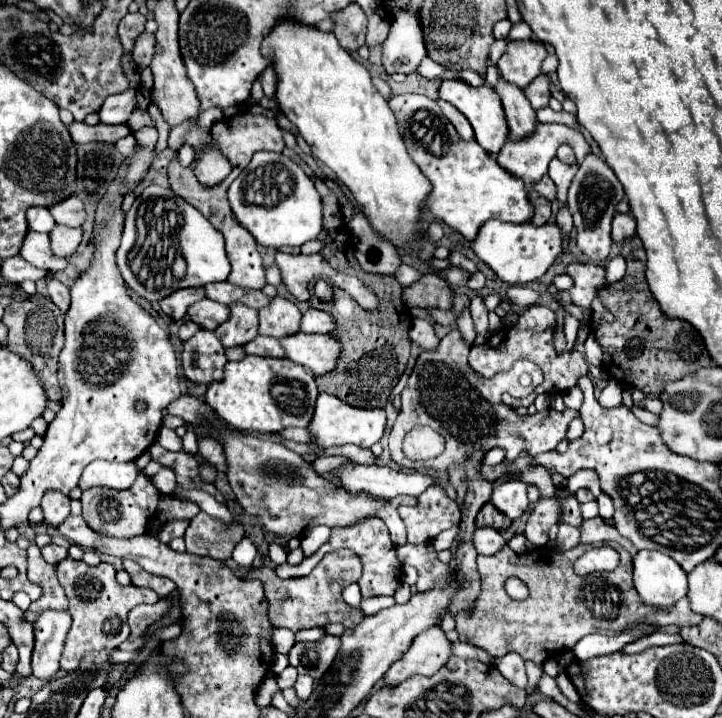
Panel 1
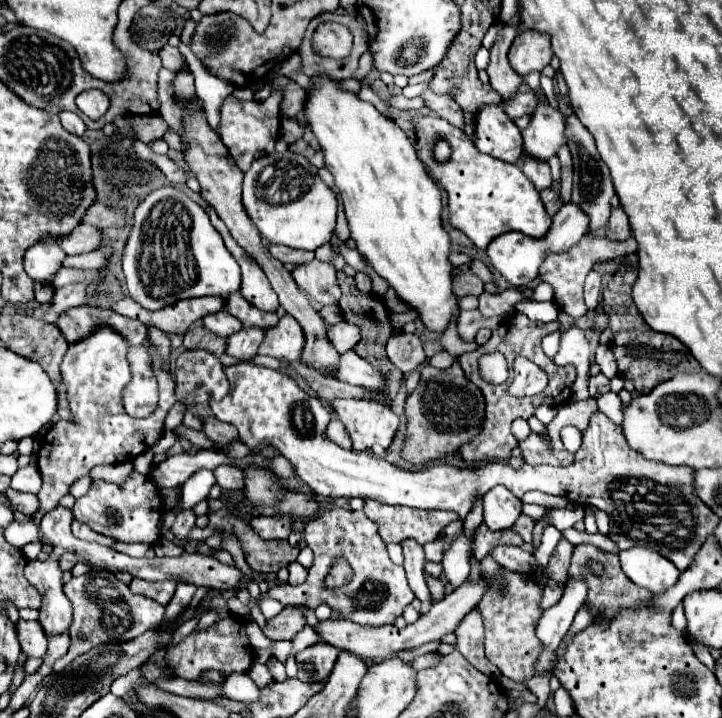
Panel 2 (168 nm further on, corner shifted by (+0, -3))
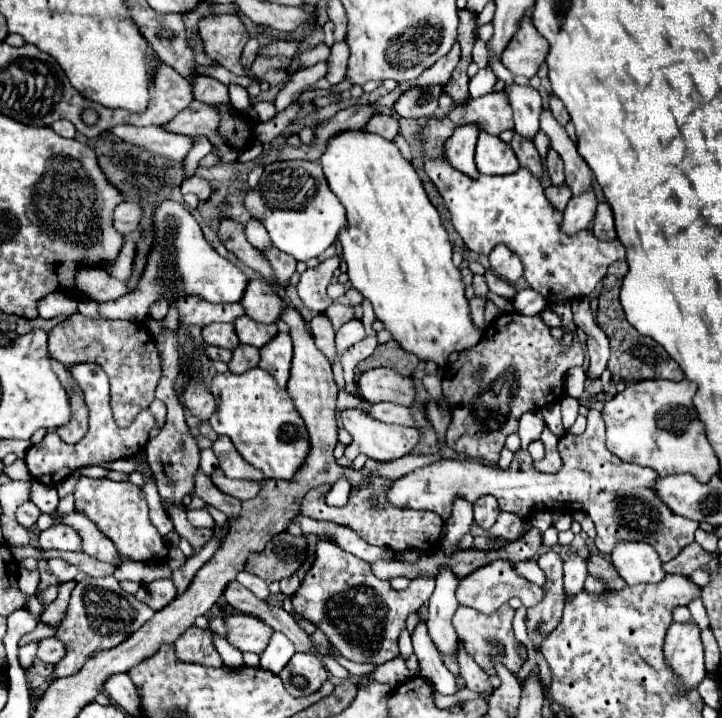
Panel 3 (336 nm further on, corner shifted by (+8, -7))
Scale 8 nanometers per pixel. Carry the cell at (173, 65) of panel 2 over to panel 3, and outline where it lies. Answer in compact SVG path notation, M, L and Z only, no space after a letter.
M196 74L190 80L190 86L192 86L192 92L194 92L194 100L200 100L200 102L206 102L206 104L218 104L218 102L228 104L230 102L228 88L222 82L210 78L210 76Z

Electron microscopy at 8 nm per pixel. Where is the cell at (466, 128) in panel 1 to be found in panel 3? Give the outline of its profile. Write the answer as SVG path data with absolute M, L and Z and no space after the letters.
M430 86L424 90L414 88L400 96L400 100L394 104L394 110L402 118L432 118L438 108L438 96L440 96L440 86Z

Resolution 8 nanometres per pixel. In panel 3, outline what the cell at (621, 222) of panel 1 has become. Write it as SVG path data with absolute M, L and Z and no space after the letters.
M598 204L596 216L594 216L594 236L598 240L616 240L616 228L614 228L614 214L610 204Z

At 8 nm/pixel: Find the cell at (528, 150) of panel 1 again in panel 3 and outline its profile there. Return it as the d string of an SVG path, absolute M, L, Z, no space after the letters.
M518 84L506 86L504 90L506 90L510 106L514 110L516 134L520 134L522 138L534 140L534 136L540 130L540 126L538 126L538 118L540 118L540 110L542 110L540 92L532 86L518 86Z

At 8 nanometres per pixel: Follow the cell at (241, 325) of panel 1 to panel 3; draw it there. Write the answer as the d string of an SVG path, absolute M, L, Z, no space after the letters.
M240 344L240 346L236 346L236 350L232 350L232 360L230 360L228 368L234 374L242 374L242 372L254 368L258 364L258 360L260 360L260 354L254 346Z

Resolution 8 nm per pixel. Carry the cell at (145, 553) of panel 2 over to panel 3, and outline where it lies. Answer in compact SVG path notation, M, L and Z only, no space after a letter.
M72 512L72 514L64 516L60 522L72 526L82 536L82 552L86 552L88 556L110 562L114 566L128 562L128 558L116 558L116 546L112 546L112 540L104 538L104 534L96 528L96 524L92 520L88 520L86 516Z

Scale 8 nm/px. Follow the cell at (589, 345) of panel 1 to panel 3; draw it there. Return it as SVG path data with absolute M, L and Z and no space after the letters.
M583 367L571 368L566 375L566 394L572 398L580 398L586 386L586 371Z

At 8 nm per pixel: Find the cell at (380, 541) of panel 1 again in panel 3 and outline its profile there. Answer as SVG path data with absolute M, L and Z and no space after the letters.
M318 538L314 564L306 572L302 586L292 594L292 606L320 628L344 658L384 664L398 656L396 642L398 634L406 628L406 616L416 612L432 596L434 588L435 579L420 574L406 590L396 590L390 580L376 578L368 562L340 550L330 538Z

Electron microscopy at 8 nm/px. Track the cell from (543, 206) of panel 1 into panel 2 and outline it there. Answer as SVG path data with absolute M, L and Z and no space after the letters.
M550 188L542 190L542 192L540 192L540 198L542 198L548 214L552 214L552 216L554 216L554 214L562 208L562 204L564 204L564 202L560 202L560 194L556 194L556 192L550 190Z

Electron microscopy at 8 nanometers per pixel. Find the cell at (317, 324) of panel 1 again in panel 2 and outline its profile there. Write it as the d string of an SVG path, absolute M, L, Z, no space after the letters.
M346 320L334 324L328 328L328 340L334 344L338 354L354 350L354 346L360 342L360 328L356 324L350 324Z

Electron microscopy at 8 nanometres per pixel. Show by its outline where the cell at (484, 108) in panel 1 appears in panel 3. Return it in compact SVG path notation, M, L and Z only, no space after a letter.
M484 130L476 144L476 166L480 174L512 174L520 168L510 144L498 136L484 134Z

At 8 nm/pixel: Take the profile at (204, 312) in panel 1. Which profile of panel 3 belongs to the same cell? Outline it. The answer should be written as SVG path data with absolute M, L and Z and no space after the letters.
M208 324L202 328L202 338L206 344L214 344L214 346L220 346L220 348L228 348L228 350L234 350L240 342L238 342L238 336L234 332L234 324L228 326L228 324Z

